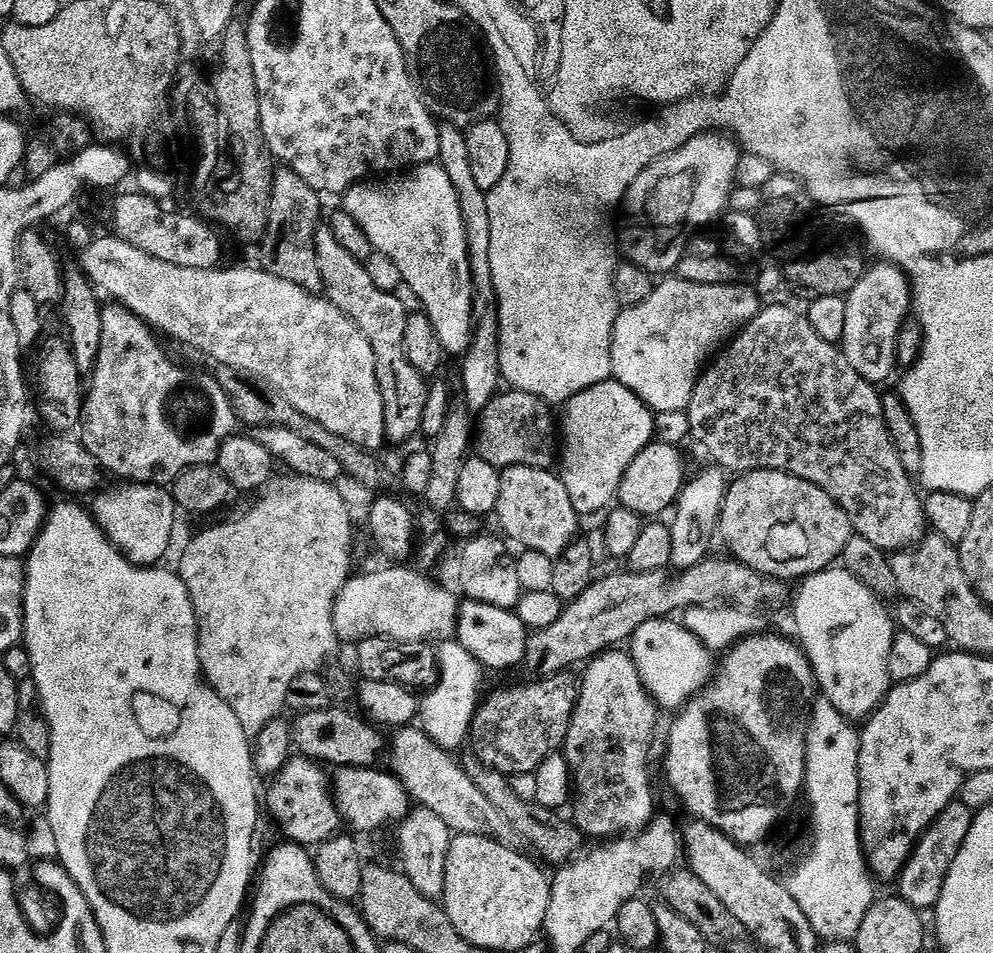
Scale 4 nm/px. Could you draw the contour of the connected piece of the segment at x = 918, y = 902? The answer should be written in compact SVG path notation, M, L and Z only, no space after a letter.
M953 802L946 806L933 820L932 825L924 829L922 835L915 841L911 856L904 863L904 868L898 877L899 895L907 900L917 910L935 909L936 899L948 877L950 866L958 854L958 850L966 842L966 834L974 819L973 809L962 802Z

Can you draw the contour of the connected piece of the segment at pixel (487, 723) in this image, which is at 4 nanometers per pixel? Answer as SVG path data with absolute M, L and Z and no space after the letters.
M548 678L552 680L544 680L541 684L520 684L517 688L504 688L501 692L496 692L493 696L483 697L482 703L477 707L476 712L473 714L471 733L470 733L470 746L472 744L471 755L475 759L479 760L480 763L485 764L490 770L498 770L503 776L509 778L515 778L518 776L526 776L535 773L548 756L555 753L557 749L564 743L564 735L568 733L568 722L572 719L572 705L574 703L573 697L568 697L568 692L559 684L559 679Z

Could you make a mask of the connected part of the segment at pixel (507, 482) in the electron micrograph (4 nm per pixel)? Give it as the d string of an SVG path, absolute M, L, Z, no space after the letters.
M506 468L499 473L499 492L494 518L500 523L499 531L524 550L537 552L549 558L561 556L569 544L577 539L578 513L570 502L563 484L555 471L548 468Z

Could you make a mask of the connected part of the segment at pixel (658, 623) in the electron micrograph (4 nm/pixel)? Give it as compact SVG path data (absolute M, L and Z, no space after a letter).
M672 618L648 620L638 626L630 637L630 655L634 666L642 678L644 689L661 709L679 709L701 691L710 679L708 648L701 643L695 631L687 632L674 621Z

